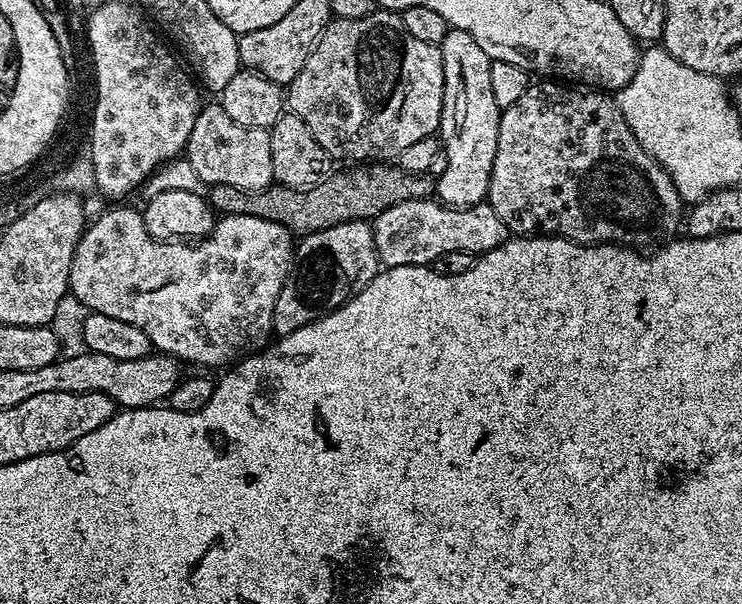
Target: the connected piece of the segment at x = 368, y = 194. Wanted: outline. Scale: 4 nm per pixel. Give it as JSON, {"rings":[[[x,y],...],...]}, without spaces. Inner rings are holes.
{"rings":[[[368,162],[350,170],[337,169],[320,183],[308,188],[271,184],[260,192],[242,192],[240,188],[221,183],[211,185],[208,201],[221,215],[248,215],[276,221],[292,233],[305,236],[342,222],[372,220],[398,202],[425,200],[435,193],[435,179],[425,172],[408,171],[394,162]]]}

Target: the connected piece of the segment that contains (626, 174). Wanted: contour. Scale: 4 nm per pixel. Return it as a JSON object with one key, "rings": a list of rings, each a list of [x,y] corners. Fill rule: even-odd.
{"rings":[[[544,78],[539,82],[529,83],[526,94],[522,94],[522,98],[518,98],[518,102],[514,102],[514,106],[501,111],[500,125],[498,126],[498,150],[494,154],[494,166],[490,174],[490,186],[488,187],[486,203],[496,211],[498,218],[502,218],[502,222],[506,222],[509,233],[527,233],[529,231],[528,220],[536,220],[537,226],[540,227],[537,229],[546,229],[547,235],[560,236],[564,240],[572,240],[576,244],[641,246],[640,244],[648,244],[651,240],[656,239],[664,242],[675,237],[679,233],[676,232],[679,228],[681,231],[682,217],[686,212],[686,205],[681,200],[670,174],[666,174],[664,167],[642,147],[638,138],[634,138],[626,118],[622,118],[620,109],[616,107],[615,99],[603,91],[585,90],[580,86],[569,86],[567,83],[557,82],[552,78]],[[548,220],[553,220],[553,224],[549,228],[544,228],[547,226]]]}

